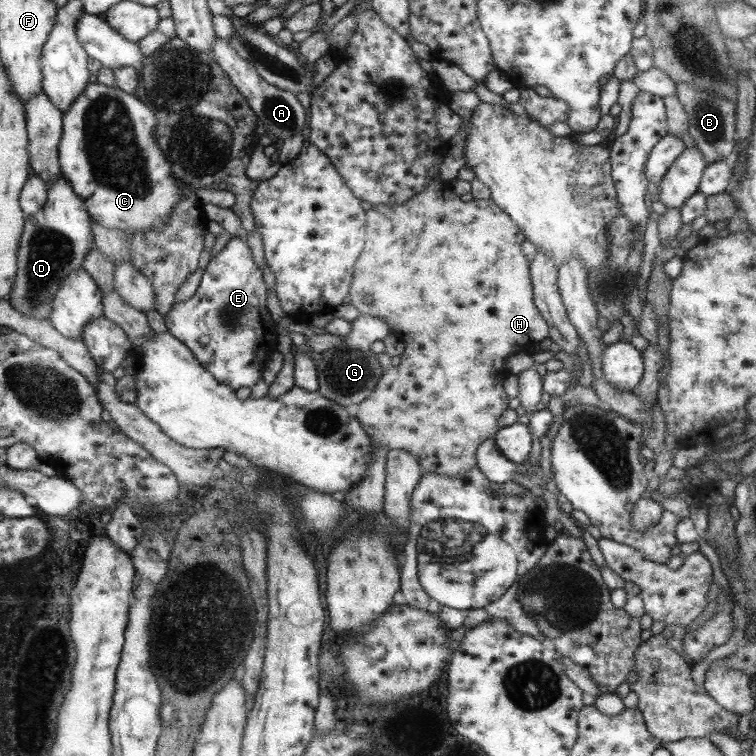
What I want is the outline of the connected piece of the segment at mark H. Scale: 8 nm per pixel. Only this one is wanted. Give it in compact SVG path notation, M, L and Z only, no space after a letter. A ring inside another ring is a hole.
M432 181L430 185L422 193L418 194L416 197L412 197L410 200L406 200L404 204L376 204L372 206L372 209L369 210L366 214L366 228L367 228L367 237L365 240L365 247L363 251L360 253L359 260L355 264L354 274L352 284L350 286L350 302L353 304L360 313L368 314L370 316L377 316L380 320L383 320L390 329L392 335L396 338L400 338L400 340L404 343L404 350L401 352L401 361L398 366L392 366L386 368L381 376L381 379L378 381L374 392L367 399L362 401L359 404L359 409L357 411L357 415L355 416L361 426L364 426L364 430L371 436L371 440L375 440L378 444L382 446L387 446L388 450L404 450L409 452L410 454L415 456L415 459L418 460L418 464L420 464L421 468L424 470L423 475L427 474L427 472L439 472L442 476L460 476L461 472L468 470L469 468L474 468L477 466L477 450L478 447L489 438L493 438L493 436L497 433L498 430L498 418L506 408L508 408L508 403L510 398L506 395L504 391L503 382L510 376L511 372L507 367L507 360L514 354L518 353L526 353L530 352L530 350L534 347L538 342L542 342L545 338L549 336L549 326L548 323L544 320L544 317L539 313L538 308L534 304L534 296L533 296L533 285L531 282L530 269L528 258L522 253L522 242L526 240L523 232L518 229L518 226L502 211L497 204L491 199L472 199L471 201L464 202L460 197L458 197L452 191L452 186L448 182L443 181Z

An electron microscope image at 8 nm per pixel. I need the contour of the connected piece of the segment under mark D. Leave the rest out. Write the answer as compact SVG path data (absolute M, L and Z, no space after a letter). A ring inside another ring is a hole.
M58 175L54 181L48 182L47 188L47 201L41 212L25 218L26 223L17 250L17 273L11 293L8 295L9 303L14 310L23 314L25 318L35 318L35 320L42 318L49 320L53 311L53 300L56 293L60 291L62 279L66 279L71 272L81 268L86 255L95 246L90 215L86 211L84 201L72 191L70 183Z

